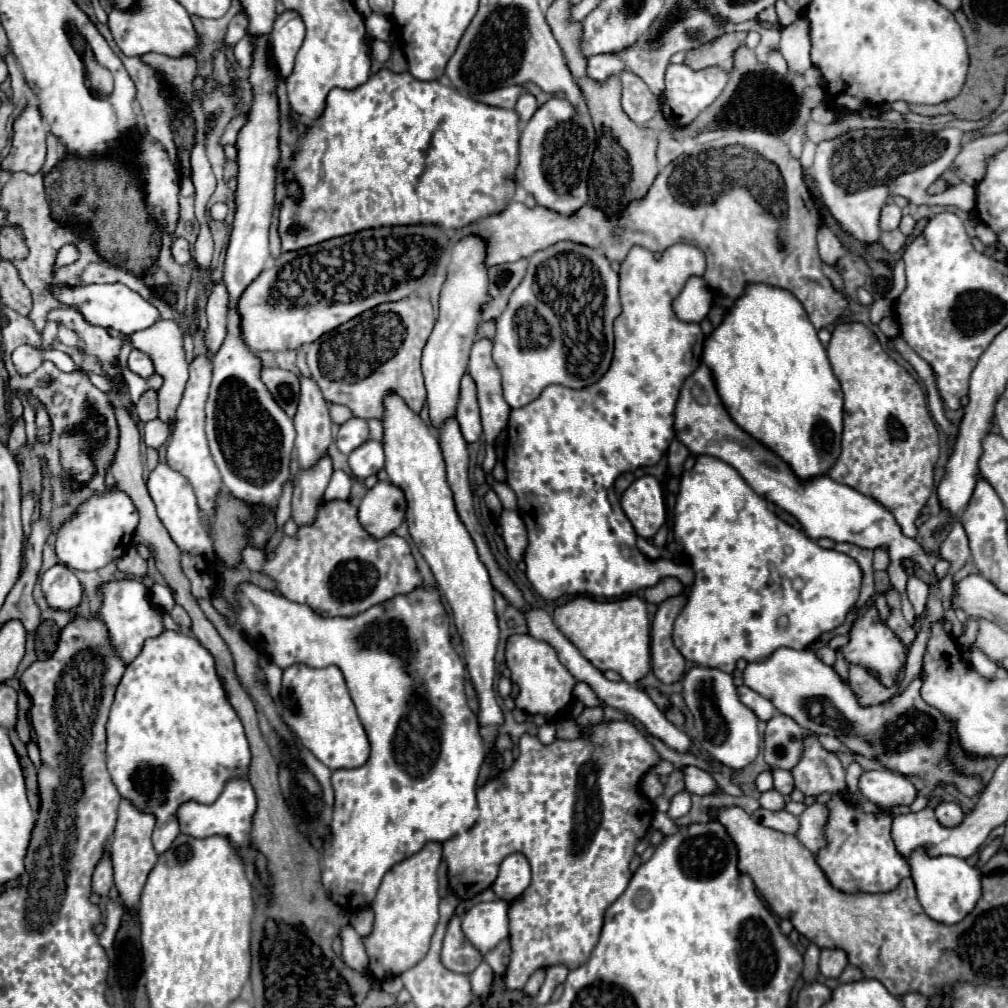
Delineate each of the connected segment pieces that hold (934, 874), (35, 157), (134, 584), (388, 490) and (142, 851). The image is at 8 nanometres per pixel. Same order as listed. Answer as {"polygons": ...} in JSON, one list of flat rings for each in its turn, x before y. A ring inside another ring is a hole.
{"polygons":[[[922,849,914,851,910,855,910,867,912,867,912,879,916,883,918,891,918,901,924,907,926,915,932,917,938,923,944,925,956,925,960,923,972,909,976,907,976,901,980,899,982,893,982,873,968,865,966,859,942,855,942,857,928,857]],[[28,107,14,121,14,139,8,157,2,161,2,167,8,171,38,173,46,159,46,125,40,117,38,107]],[[116,579,108,581,102,585,102,603,100,603,100,619,104,621,108,629,108,641,114,651,114,655,124,661,124,665,130,665,142,651,142,645,146,639,158,637,164,633,164,623,162,623,162,611,152,605,150,591,144,587,140,579]],[[378,481,358,507,360,525,376,539,390,535,402,521,406,511,404,493,386,481]],[[128,799,120,801,118,821,116,821,114,835,112,835,112,867,114,867,114,881,116,881,120,901,124,903,124,907,138,905,146,877,158,861,158,855,150,841,154,825,156,825,156,817,152,817,148,813,140,813,140,809,136,809,136,805,132,805,132,801,128,801]]]}

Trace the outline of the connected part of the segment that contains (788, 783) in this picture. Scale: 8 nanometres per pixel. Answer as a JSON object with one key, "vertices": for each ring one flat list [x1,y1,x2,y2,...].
{"vertices":[[772,769,772,777,774,777,774,789,780,791,782,795,790,795,790,791,794,789,794,779,792,779,790,771]]}

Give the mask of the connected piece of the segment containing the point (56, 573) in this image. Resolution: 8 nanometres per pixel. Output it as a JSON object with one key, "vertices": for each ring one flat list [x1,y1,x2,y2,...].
{"vertices":[[54,565,42,575,42,593,52,609,72,611,82,601,82,587,74,571,66,565]]}

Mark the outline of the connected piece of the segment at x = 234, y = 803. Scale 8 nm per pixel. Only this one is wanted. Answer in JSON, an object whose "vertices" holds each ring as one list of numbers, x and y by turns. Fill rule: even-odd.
{"vertices":[[232,779,226,783,222,795,212,803,212,805,200,805,196,801,186,801,178,807,178,823,180,823,180,833,196,837,196,839,206,839,212,835,220,835,224,839,230,841,230,845,234,847,234,851,238,853,238,857,254,869,260,885,268,885,268,867,266,867,266,857,260,853,260,849,256,849,256,845,252,845,250,839,250,831,252,831,252,817,256,811,256,797,254,797,254,789,246,779]]}

